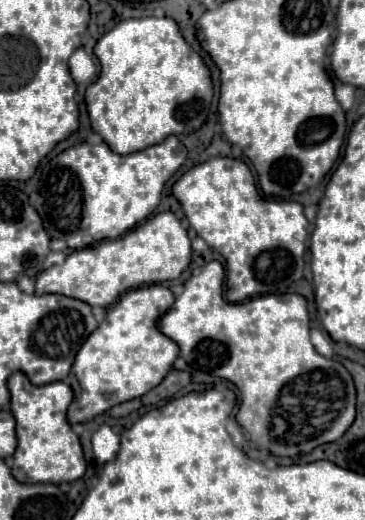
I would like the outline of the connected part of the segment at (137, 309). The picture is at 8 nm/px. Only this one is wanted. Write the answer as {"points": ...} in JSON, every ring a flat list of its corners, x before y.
{"points":[[146,285,146,287,126,291,120,297,120,301,108,309,106,319,98,325,98,329,80,347,80,351,74,359,74,365,72,365,72,373,76,375,76,379,80,383,80,395,76,397,76,401,68,409,68,421,72,425,90,421,96,415,102,415,102,413,106,413,108,409,112,409,120,403,142,397,146,391,156,387,168,375,168,371,172,369,172,363,176,361,180,349,170,337,160,333,156,323,172,303,174,303,174,295,168,287,164,287,164,285]]}

